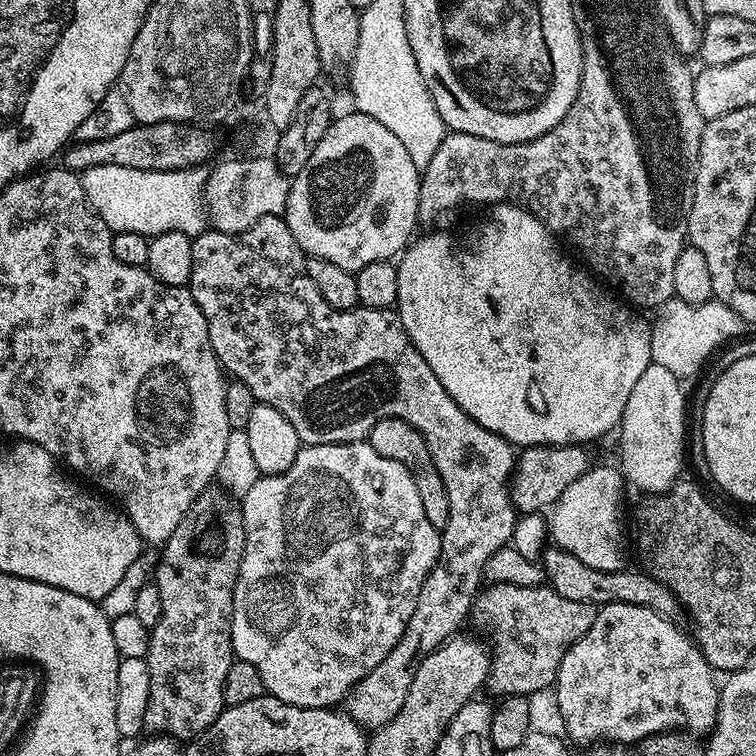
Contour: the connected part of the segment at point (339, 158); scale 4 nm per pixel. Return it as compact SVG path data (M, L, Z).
M355 110L349 112L349 116L344 116L341 120L340 117L333 119L326 134L322 134L322 142L318 142L318 146L314 146L314 154L310 154L310 162L306 162L306 166L302 166L299 174L291 177L288 185L288 201L284 207L282 219L288 223L290 234L294 234L300 249L309 257L334 262L334 266L342 266L342 270L354 274L358 270L362 270L362 266L370 266L370 262L382 262L399 257L408 247L417 231L417 229L415 230L416 224L418 225L420 220L418 202L420 201L421 169L414 166L414 161L411 160L410 153L406 151L406 146L402 146L402 142L398 142L398 137L395 134L390 134L390 130L386 130L386 126L382 126L382 122Z

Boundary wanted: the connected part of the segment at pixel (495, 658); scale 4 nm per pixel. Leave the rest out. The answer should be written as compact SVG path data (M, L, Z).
M488 584L477 595L474 601L474 620L484 628L492 631L490 639L490 655L492 665L488 671L487 691L492 691L496 698L505 696L531 697L532 692L540 692L543 688L551 689L556 683L558 666L562 666L562 658L594 626L597 605L588 602L574 602L574 598L562 598L550 586L527 588L526 586L510 586L509 584Z

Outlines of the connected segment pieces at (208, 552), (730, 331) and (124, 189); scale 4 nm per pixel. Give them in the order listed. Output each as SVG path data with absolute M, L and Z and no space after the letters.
M209 486L204 488L202 494L194 501L190 506L190 510L182 518L182 522L178 522L174 534L170 534L170 538L164 541L162 545L162 551L164 553L160 556L160 565L157 566L156 576L154 576L154 583L156 583L158 590L162 594L162 618L158 618L158 622L150 630L152 637L150 638L150 646L148 647L146 657L148 665L150 666L150 703L146 705L144 727L149 733L173 736L175 740L191 742L196 737L202 735L218 719L220 713L224 711L226 707L224 702L226 670L230 670L234 659L232 650L232 603L234 602L234 586L240 573L240 563L242 562L245 542L246 534L244 533L243 507L238 503L237 497L233 496L223 486Z
M673 298L661 304L655 316L656 324L654 320L651 325L652 362L666 366L667 370L672 370L680 378L694 375L704 363L705 367L721 345L739 337L739 332L746 328L746 321L741 316L715 298L705 304L691 304Z
M94 166L80 176L90 206L113 233L129 232L154 237L178 230L193 238L206 228L204 184L208 172L203 167L178 170L134 170L130 166Z

